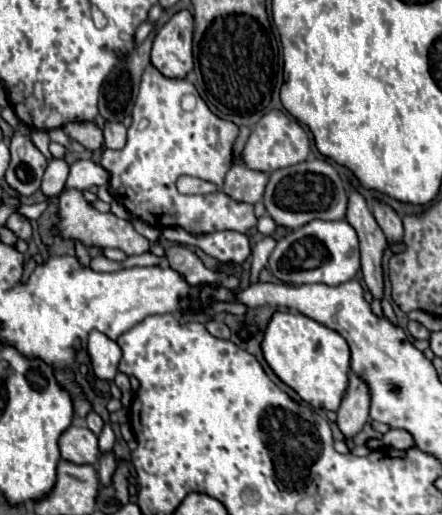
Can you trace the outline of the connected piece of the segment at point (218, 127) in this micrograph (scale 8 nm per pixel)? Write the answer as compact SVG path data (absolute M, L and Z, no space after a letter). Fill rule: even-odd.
M150 64L142 76L126 148L118 152L104 150L100 164L110 172L110 192L114 198L124 204L132 216L154 228L180 226L192 234L210 234L218 230L246 232L256 226L254 206L238 204L220 190L204 196L184 196L176 190L176 180L182 174L222 184L232 164L232 144L236 136L238 126L216 118L188 80L164 78ZM186 94L198 98L192 112L180 108L180 98Z

